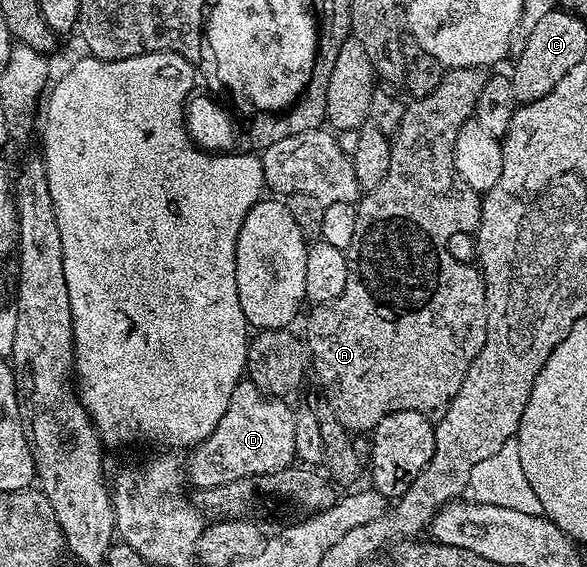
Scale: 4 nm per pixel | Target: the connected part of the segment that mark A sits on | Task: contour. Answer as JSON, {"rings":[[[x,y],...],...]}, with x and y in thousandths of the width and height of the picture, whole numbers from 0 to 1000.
{"rings":[[[765,120],[755,129],[739,152],[739,159],[731,169],[717,169],[704,175],[693,185],[685,201],[681,228],[666,242],[664,252],[664,300],[658,300],[658,314],[637,335],[620,339],[610,358],[605,362],[606,383],[603,384],[603,416],[589,439],[593,455],[593,474],[589,476],[589,511],[576,519],[554,536],[540,536],[530,545],[525,566],[518,571],[514,598],[521,608],[521,619],[528,630],[530,654],[538,654],[538,670],[545,675],[545,684],[552,690],[552,698],[559,704],[559,713],[566,718],[564,732],[583,751],[589,751],[601,765],[627,765],[635,755],[658,737],[658,730],[671,730],[678,723],[712,723],[712,730],[731,737],[748,737],[755,734],[773,695],[787,681],[807,631],[821,617],[828,603],[831,587],[831,534],[825,517],[825,489],[818,485],[818,474],[809,464],[789,466],[780,453],[770,451],[763,439],[763,422],[777,416],[782,409],[809,411],[818,397],[818,354],[819,340],[809,339],[780,307],[773,293],[773,250],[780,243],[780,229],[787,226],[794,213],[806,210],[814,180],[814,166],[821,166],[821,152],[828,139],[828,127],[823,120]]]}

